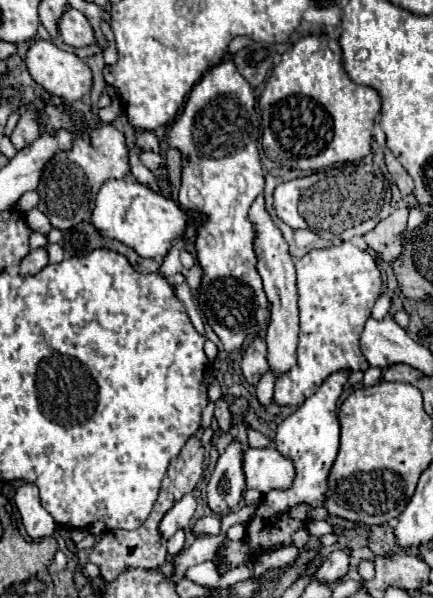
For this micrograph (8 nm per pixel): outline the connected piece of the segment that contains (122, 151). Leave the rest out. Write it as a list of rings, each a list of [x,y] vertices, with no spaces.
[[[108,123],[102,129],[92,131],[86,139],[76,133],[74,147],[68,153],[58,153],[46,165],[38,185],[38,209],[50,219],[52,227],[66,231],[72,225],[90,221],[100,185],[104,185],[110,179],[124,179],[126,175],[130,175],[128,147],[124,135],[114,125]]]

